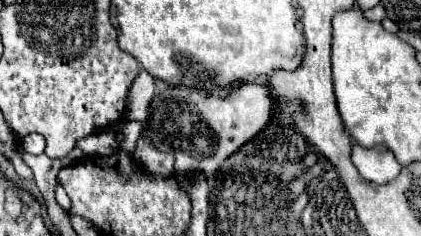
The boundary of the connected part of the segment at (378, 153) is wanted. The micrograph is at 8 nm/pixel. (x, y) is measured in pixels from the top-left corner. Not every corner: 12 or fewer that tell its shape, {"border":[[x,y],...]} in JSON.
{"border":[[353,145],[357,171],[371,183],[389,183],[401,171],[383,145]]}

